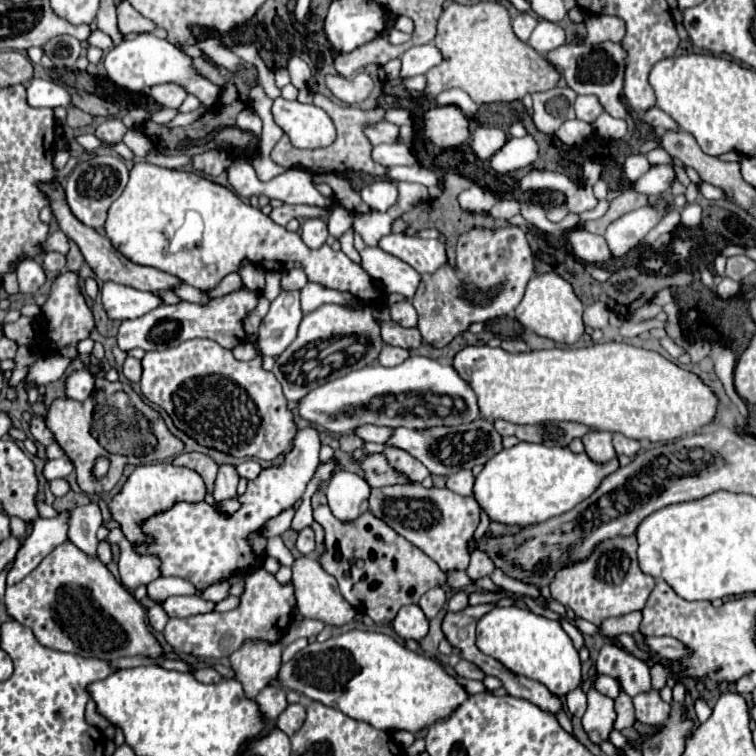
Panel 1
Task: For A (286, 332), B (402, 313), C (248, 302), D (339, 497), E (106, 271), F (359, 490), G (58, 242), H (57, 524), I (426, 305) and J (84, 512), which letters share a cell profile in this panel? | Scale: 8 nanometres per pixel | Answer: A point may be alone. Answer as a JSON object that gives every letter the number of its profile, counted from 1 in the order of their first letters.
{"A":1,"B":2,"C":3,"D":4,"E":5,"F":4,"G":6,"H":7,"I":8,"J":9}

